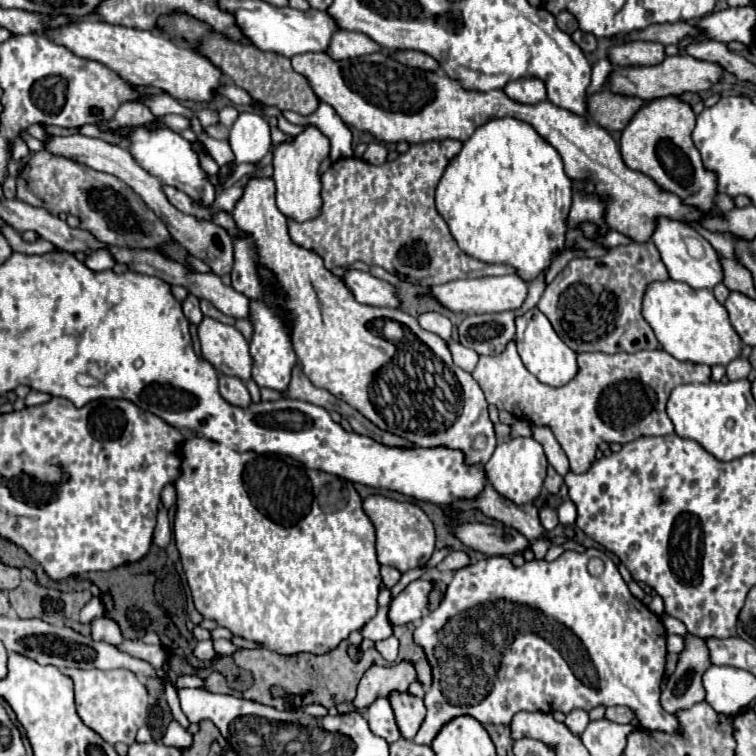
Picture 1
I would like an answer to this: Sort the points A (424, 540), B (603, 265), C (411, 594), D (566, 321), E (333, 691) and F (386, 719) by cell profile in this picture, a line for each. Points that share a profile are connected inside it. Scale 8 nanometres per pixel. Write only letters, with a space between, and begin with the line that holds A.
A
B D
C
E
F

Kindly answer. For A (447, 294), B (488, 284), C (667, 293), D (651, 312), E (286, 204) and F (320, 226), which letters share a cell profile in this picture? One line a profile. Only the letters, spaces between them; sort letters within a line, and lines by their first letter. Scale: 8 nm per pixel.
A B
C D
E
F

